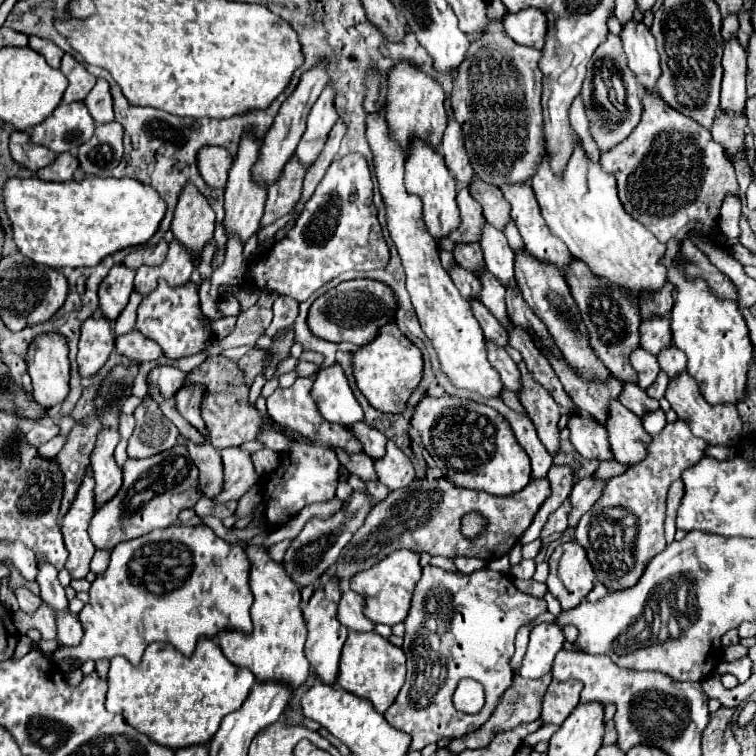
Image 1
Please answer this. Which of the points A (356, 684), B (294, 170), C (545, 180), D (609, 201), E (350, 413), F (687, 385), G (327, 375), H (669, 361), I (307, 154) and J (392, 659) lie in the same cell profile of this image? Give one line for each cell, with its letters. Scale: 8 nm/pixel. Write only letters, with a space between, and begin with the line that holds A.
A J
B
C D
E G
F
H
I

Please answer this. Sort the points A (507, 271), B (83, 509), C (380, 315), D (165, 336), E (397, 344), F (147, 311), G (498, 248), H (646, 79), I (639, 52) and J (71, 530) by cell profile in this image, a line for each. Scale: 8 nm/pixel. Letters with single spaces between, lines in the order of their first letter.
A G
B J
C
D F
E
H I

